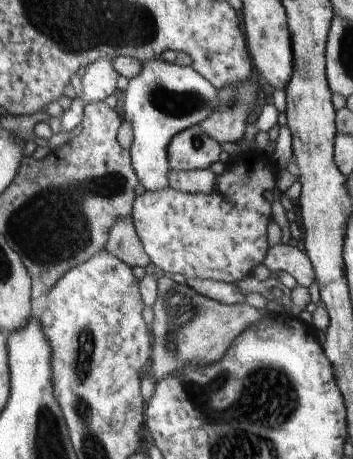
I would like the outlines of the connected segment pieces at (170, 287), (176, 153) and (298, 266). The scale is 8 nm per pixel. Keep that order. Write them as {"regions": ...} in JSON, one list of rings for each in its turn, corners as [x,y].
{"regions":[[[[164,275],[158,280],[159,296],[156,302],[152,304],[152,312],[154,312],[152,326],[152,336],[154,337],[154,349],[152,350],[152,370],[148,374],[148,378],[155,381],[155,384],[162,382],[168,374],[172,374],[174,370],[178,370],[184,364],[192,364],[192,366],[208,366],[214,362],[220,362],[227,350],[231,348],[232,342],[243,334],[243,331],[252,324],[260,324],[264,318],[261,309],[257,309],[247,303],[225,305],[216,302],[202,294],[198,294],[196,290],[185,284],[175,282],[173,279]]],[[[200,125],[176,134],[170,144],[170,170],[206,170],[219,161],[220,144]]],[[[279,243],[272,246],[264,258],[264,265],[273,275],[288,272],[298,285],[306,288],[316,280],[311,259],[305,252],[291,245]]]]}

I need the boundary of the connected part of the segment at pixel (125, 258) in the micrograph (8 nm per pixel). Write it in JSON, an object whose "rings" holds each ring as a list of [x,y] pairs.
{"rings":[[[120,218],[116,224],[111,226],[108,240],[104,249],[108,250],[112,256],[116,256],[118,260],[122,260],[124,264],[128,264],[130,268],[145,268],[150,264],[144,247],[136,230],[132,224],[132,218]]]}

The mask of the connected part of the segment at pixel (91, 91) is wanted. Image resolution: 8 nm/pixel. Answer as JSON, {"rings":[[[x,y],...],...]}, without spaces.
{"rings":[[[106,56],[86,67],[82,88],[77,90],[84,104],[104,101],[110,94],[117,94],[116,81],[120,74],[114,70],[112,60],[114,56]]]}

